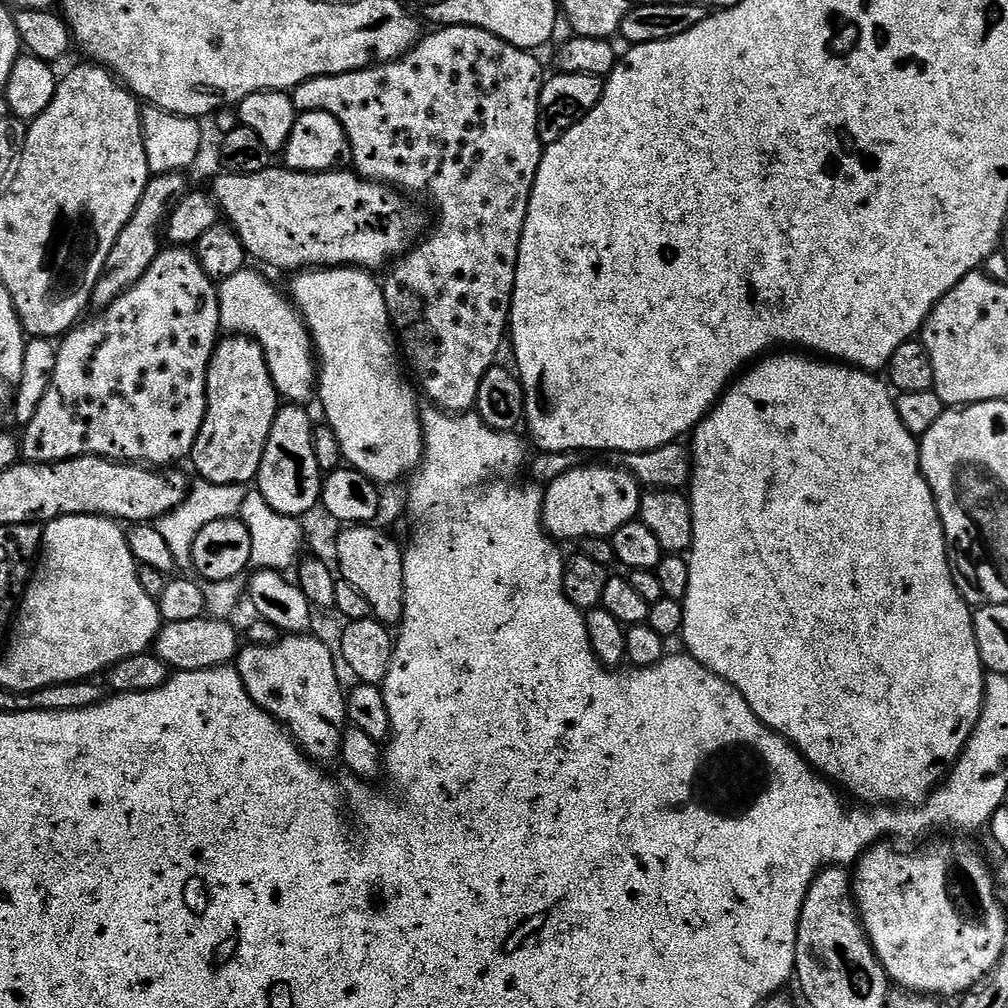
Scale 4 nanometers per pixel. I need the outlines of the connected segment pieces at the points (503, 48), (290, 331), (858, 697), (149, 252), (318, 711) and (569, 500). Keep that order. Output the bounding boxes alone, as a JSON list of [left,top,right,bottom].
[[290,25,542,414],[218,270,318,405],[682,354,986,806],[91,171,190,310],[235,634,348,762],[543,464,642,542]]

